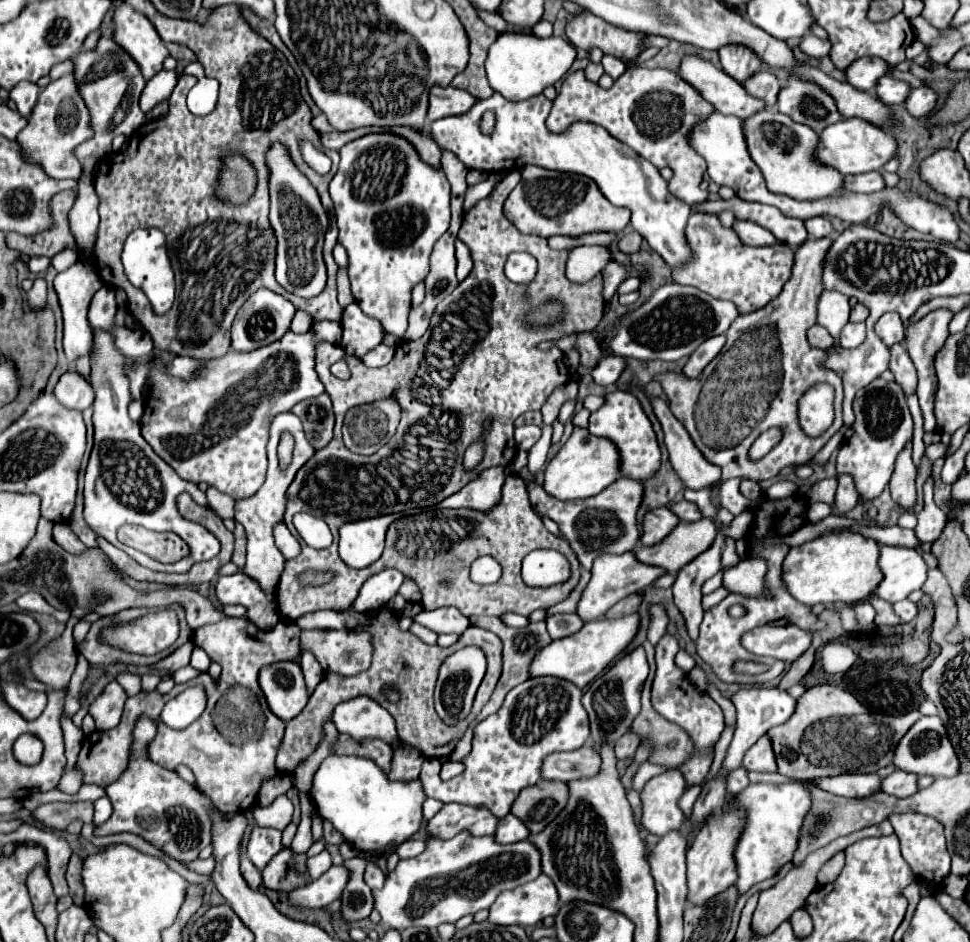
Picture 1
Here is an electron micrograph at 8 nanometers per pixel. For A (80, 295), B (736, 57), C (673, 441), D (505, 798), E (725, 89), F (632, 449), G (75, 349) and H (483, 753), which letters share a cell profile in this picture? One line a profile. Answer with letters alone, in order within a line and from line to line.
A G
B
C
D H
E
F

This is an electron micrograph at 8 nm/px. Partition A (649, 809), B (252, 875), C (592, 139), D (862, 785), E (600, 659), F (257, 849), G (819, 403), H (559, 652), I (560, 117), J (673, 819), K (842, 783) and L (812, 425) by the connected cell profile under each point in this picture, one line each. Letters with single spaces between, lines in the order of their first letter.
A J
B
C
D K
E H
F
G L
I

